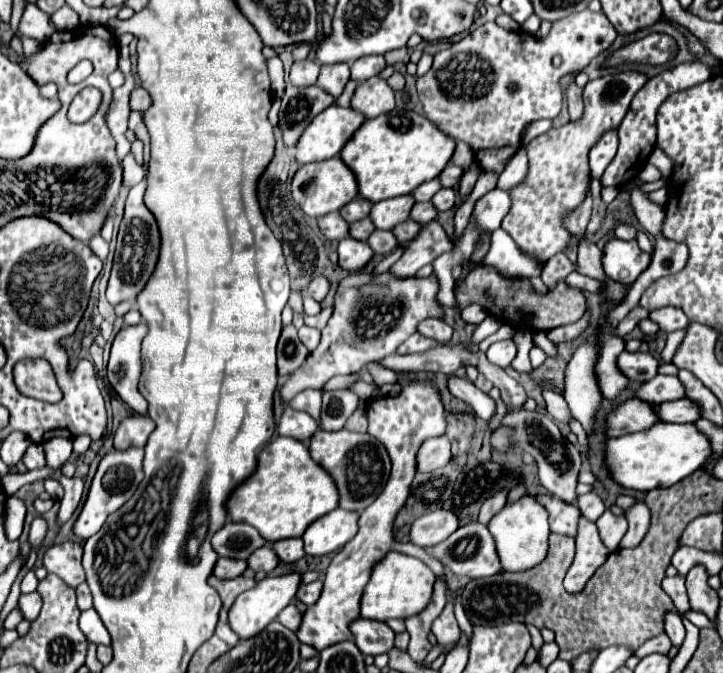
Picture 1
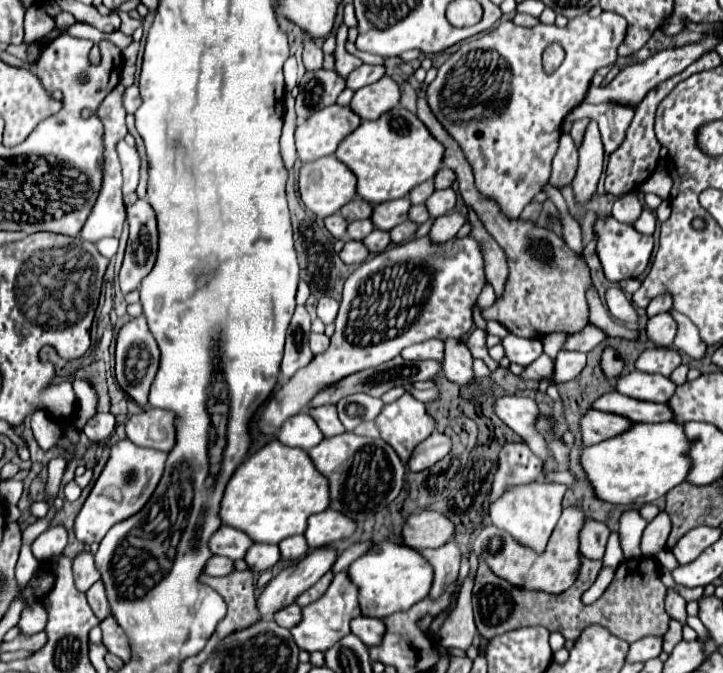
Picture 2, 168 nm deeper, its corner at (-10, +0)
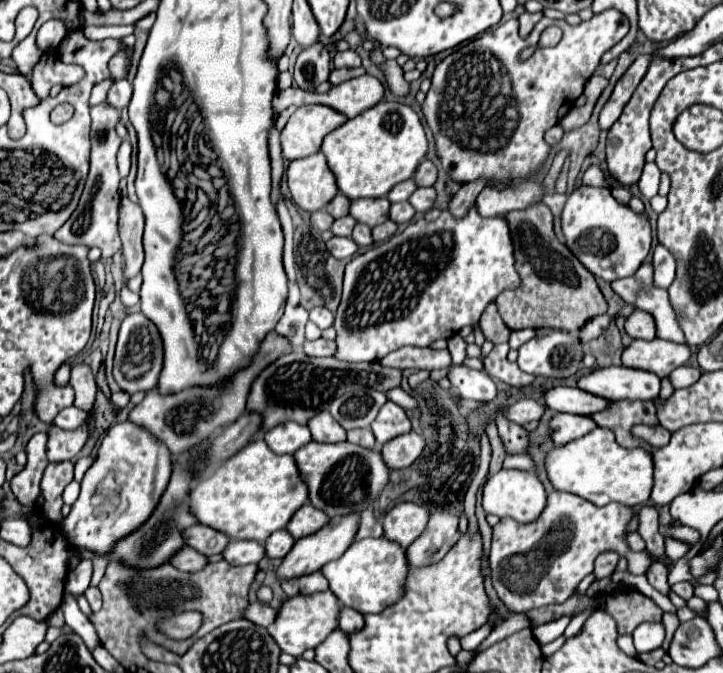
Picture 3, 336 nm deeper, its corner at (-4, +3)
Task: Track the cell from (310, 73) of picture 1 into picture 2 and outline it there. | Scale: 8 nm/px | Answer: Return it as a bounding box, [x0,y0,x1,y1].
[303,36,323,70]

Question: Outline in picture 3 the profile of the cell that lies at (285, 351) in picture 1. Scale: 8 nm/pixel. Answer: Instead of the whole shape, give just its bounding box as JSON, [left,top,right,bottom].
[275,283,309,347]

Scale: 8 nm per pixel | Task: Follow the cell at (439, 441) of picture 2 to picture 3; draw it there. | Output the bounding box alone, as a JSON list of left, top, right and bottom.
[381,433,425,469]

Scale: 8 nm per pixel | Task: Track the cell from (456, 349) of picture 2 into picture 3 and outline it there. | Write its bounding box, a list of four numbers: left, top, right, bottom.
[447,365,497,401]

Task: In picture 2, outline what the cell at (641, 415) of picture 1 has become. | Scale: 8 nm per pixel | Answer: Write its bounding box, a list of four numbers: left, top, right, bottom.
[581,410,635,446]

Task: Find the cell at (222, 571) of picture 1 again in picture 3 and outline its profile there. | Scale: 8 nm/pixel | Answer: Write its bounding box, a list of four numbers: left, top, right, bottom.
[169,547,207,571]

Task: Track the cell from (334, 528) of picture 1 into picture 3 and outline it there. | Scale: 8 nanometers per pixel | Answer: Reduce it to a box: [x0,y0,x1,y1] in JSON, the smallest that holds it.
[285,503,329,539]

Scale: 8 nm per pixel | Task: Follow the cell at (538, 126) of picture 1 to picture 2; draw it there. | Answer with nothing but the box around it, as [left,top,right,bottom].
[564,101,633,156]

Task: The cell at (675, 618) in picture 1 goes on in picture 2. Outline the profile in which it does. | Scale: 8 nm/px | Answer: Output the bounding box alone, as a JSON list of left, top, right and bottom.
[665,590,687,626]

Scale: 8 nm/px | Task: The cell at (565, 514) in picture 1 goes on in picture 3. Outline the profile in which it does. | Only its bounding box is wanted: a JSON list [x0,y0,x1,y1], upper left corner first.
[593,553,619,579]

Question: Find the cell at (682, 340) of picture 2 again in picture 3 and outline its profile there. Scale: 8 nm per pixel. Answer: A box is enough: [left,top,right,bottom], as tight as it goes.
[611,261,685,343]

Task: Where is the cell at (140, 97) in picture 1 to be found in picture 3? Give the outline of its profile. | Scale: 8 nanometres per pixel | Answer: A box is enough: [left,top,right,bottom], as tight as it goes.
[107,79,131,109]

